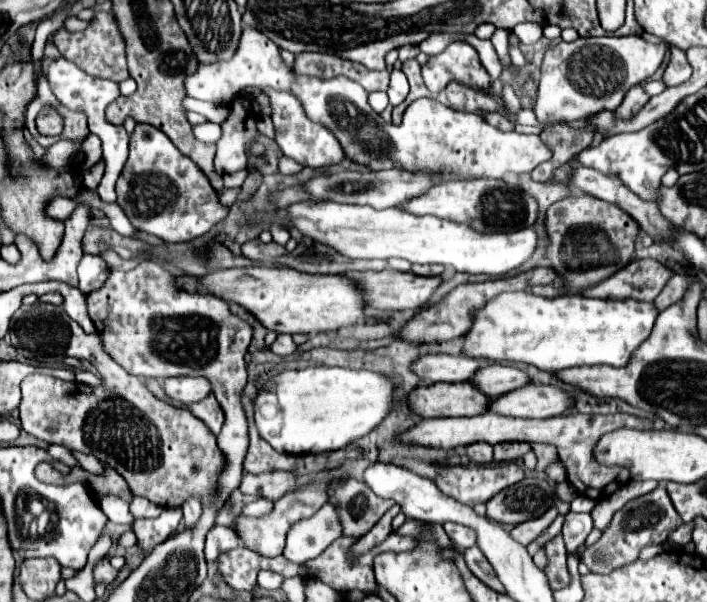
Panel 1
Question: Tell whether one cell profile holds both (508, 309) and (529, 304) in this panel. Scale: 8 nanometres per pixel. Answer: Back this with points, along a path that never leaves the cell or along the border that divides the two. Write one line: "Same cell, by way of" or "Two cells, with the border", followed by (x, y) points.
Same cell, by way of (518, 306)

